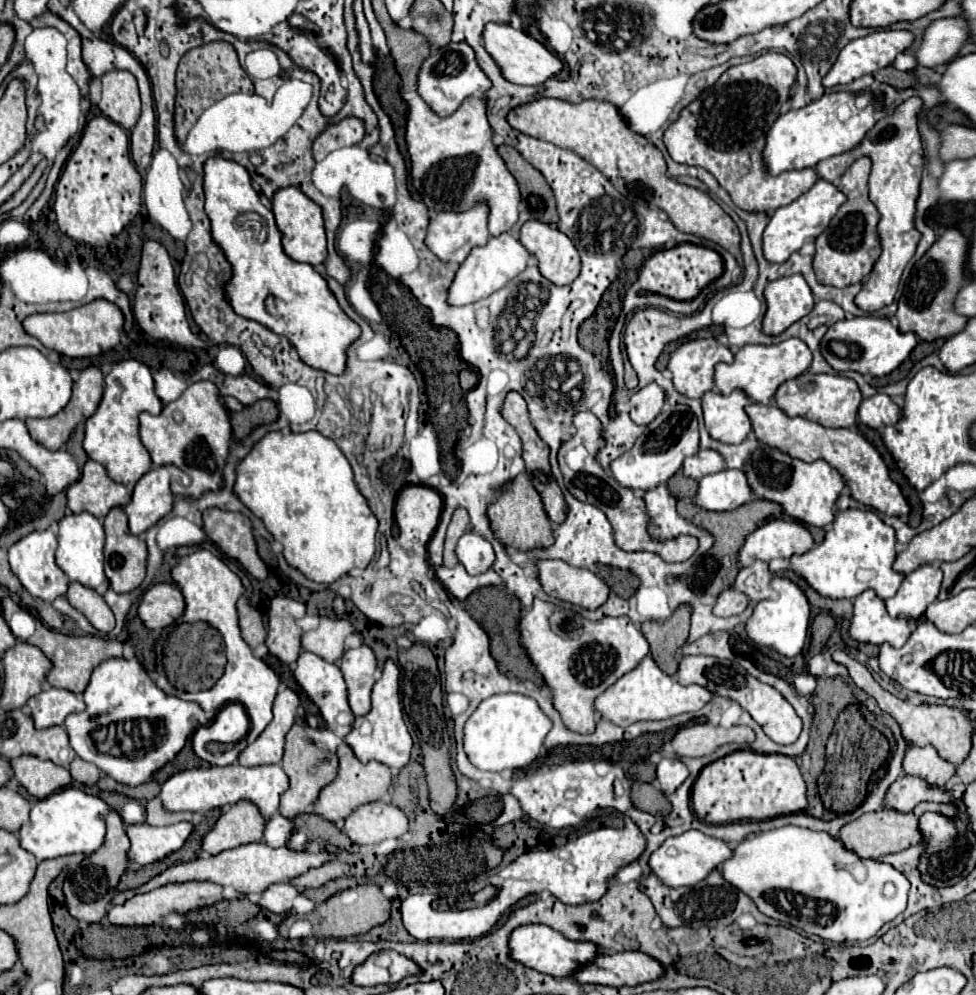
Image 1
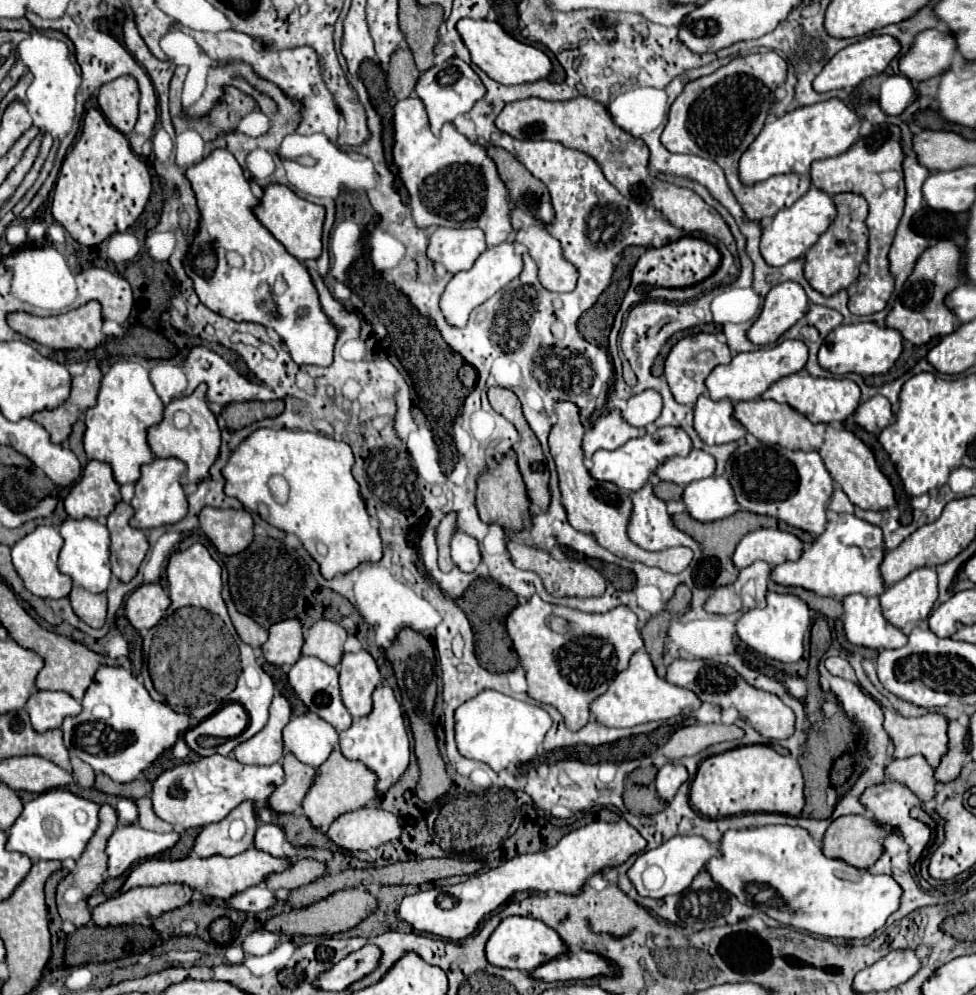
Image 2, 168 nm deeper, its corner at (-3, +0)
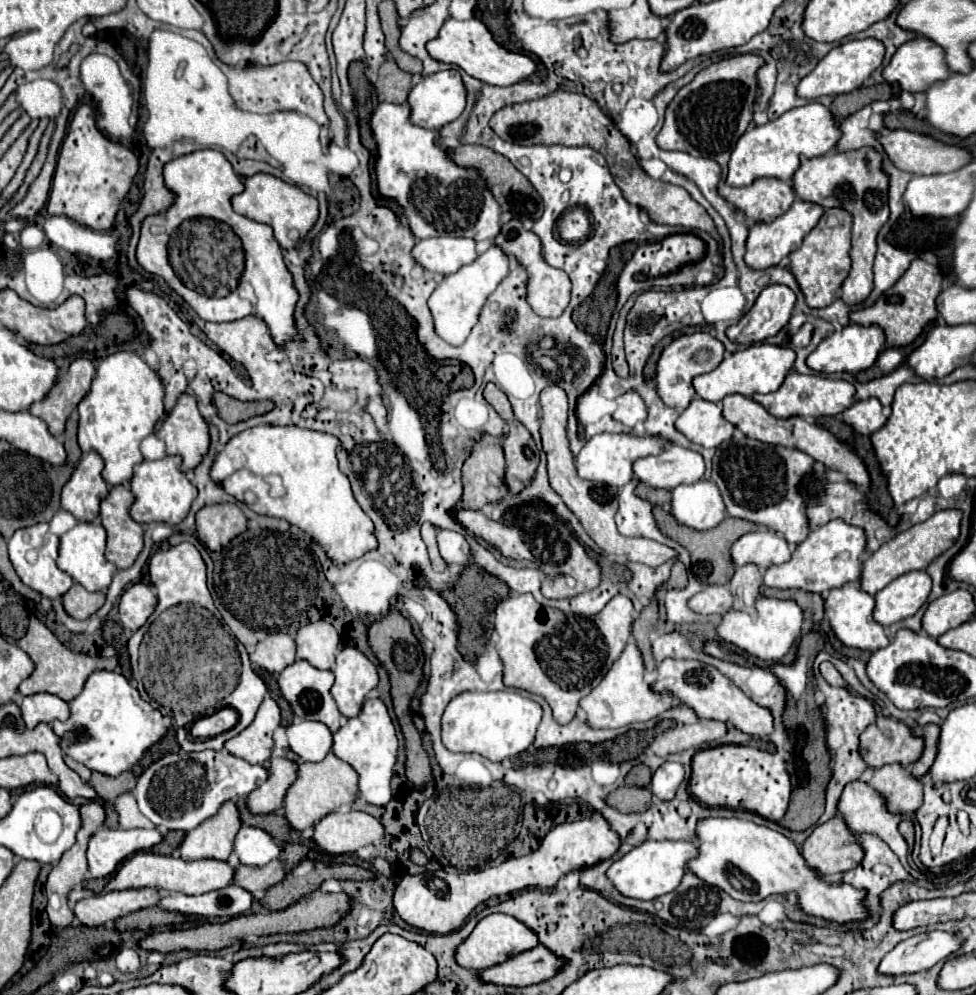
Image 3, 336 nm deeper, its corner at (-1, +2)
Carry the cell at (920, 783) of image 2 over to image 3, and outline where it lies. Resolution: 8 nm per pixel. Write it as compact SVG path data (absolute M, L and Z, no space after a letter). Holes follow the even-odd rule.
M884 765L876 769L868 785L884 797L890 813L910 815L922 805L922 783L902 765Z

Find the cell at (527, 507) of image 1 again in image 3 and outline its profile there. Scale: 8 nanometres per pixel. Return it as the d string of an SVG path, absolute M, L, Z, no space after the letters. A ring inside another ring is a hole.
M482 433L480 439L474 441L472 451L468 455L468 459L462 465L462 499L460 499L460 507L464 509L482 509L488 501L496 503L502 499L502 495L508 493L506 485L504 485L504 453L500 447L500 437Z

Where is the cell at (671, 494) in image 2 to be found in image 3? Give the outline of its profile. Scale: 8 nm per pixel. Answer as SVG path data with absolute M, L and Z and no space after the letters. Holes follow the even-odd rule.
M642 483L636 485L634 493L636 493L640 499L646 499L646 501L650 501L652 505L660 505L660 507L670 501L670 491L666 491L666 489L652 489L652 487L646 487L646 485L642 485Z

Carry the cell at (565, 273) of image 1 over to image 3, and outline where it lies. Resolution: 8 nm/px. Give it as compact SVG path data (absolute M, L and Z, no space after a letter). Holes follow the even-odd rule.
M512 219L502 225L500 233L494 237L494 245L498 245L506 255L516 257L516 261L524 265L528 273L526 301L534 309L534 313L538 313L540 317L558 317L570 303L570 279L562 269L554 269L544 261L540 239L532 231L526 231L518 219Z

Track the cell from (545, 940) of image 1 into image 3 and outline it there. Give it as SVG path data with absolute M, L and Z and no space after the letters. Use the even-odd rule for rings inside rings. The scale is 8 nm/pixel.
M494 913L494 915L488 915L488 917L478 921L478 925L470 933L470 937L466 937L466 941L462 941L462 945L458 945L458 949L454 953L454 959L464 969L478 971L478 969L486 969L490 965L498 965L498 963L506 961L508 957L514 957L514 955L518 955L526 949L532 949L536 945L538 945L536 935L524 923L516 921L510 915Z

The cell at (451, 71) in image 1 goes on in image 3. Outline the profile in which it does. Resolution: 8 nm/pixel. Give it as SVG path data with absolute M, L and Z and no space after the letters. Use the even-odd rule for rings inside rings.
M448 69L448 71L440 71L424 77L418 85L412 87L408 95L408 105L410 105L410 121L414 125L438 131L444 125L452 123L454 119L460 117L460 113L466 107L466 89L460 79L460 73L456 69Z

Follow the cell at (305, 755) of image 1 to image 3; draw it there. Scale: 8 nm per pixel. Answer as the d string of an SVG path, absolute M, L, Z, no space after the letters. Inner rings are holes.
M272 757L266 769L270 777L246 799L250 813L274 813L276 809L280 809L288 787L296 779L296 763L284 757Z

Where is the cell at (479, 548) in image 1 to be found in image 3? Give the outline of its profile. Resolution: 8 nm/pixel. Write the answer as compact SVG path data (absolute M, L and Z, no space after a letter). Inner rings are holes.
M440 529L436 535L436 541L438 541L440 555L448 565L458 565L458 567L466 565L468 555L470 555L470 545L460 533Z

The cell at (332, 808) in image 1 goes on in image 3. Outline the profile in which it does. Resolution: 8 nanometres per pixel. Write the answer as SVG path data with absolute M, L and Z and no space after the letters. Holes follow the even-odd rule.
M328 753L322 761L298 763L296 781L290 785L284 797L282 805L284 817L294 831L304 831L306 827L312 827L318 819L332 813L334 807L354 803L356 795L358 795L358 775L348 763L340 761L334 753Z

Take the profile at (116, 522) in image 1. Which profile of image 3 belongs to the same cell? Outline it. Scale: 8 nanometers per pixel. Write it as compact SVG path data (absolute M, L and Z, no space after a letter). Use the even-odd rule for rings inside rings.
M116 485L100 503L100 523L108 533L106 559L118 569L128 569L144 547L142 525L130 517L134 495L126 485Z

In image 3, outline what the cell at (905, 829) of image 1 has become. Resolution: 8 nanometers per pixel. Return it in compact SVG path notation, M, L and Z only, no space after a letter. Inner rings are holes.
M840 815L818 825L802 843L800 853L806 865L810 865L810 869L822 877L850 871L864 857L862 847L858 845L854 833L848 831Z

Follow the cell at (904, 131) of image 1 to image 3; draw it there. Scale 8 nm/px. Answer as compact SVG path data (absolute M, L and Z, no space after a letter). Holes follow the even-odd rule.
M862 147L848 153L828 153L804 161L792 177L792 189L796 197L808 203L816 203L824 209L842 207L852 215L852 269L842 283L842 301L848 305L864 301L874 283L872 265L876 255L876 237L882 225L888 221L888 177L880 167L882 159L872 147Z

